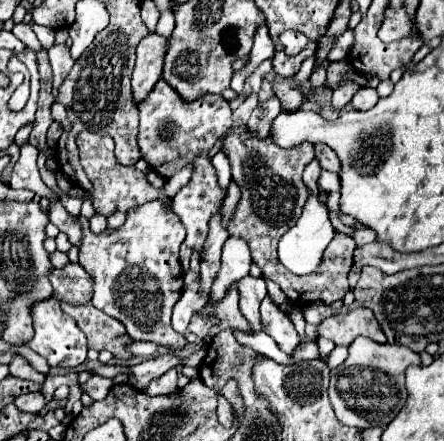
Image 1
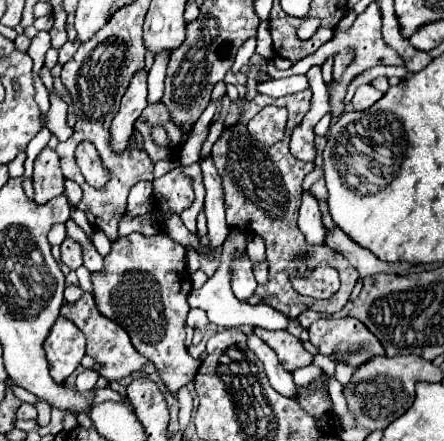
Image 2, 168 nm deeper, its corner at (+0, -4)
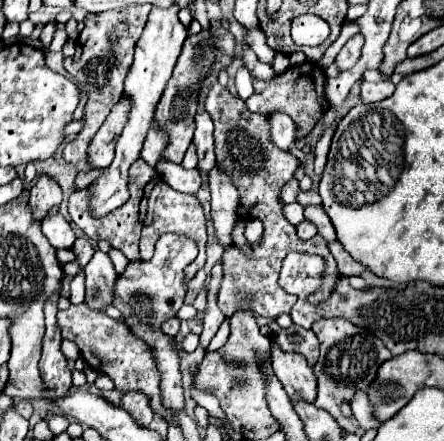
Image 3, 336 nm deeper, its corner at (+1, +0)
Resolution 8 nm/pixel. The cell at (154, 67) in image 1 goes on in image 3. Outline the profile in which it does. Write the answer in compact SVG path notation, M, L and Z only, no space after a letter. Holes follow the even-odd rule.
M120 100L108 114L102 128L96 132L88 146L88 164L90 168L106 168L112 164L112 152L116 146L116 136L124 128L124 116L128 116L128 100Z

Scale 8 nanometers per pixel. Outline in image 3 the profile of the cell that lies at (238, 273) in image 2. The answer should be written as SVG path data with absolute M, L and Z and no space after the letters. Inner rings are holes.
M214 166L208 172L208 180L212 192L212 220L216 226L216 236L222 242L222 246L228 248L232 244L230 232L238 220L236 210L238 210L240 194L232 178L220 166Z

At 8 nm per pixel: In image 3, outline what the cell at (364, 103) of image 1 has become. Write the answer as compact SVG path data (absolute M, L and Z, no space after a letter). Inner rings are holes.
M384 80L384 82L362 82L360 98L362 98L362 102L380 102L380 100L392 96L394 88L396 86L390 80Z

